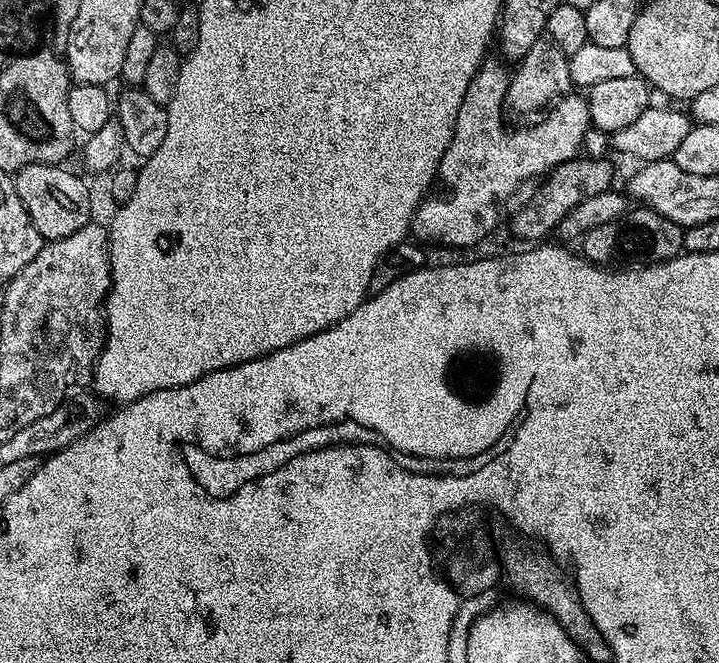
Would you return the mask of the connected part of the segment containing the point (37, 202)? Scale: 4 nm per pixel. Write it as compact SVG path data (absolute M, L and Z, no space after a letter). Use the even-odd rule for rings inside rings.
M31 164L14 173L18 198L22 198L30 214L30 222L34 222L38 234L42 234L45 241L66 238L66 234L74 234L74 230L82 230L82 226L90 223L91 216L88 215L92 212L92 200L88 197L88 188L74 173L67 172L66 169L67 167L58 164Z

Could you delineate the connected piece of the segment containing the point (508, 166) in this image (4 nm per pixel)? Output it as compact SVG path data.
M485 59L470 86L466 86L466 98L462 98L450 146L446 146L446 154L442 154L440 167L444 170L444 180L448 183L448 194L443 198L437 194L429 195L421 200L419 208L412 215L410 232L421 245L440 244L447 247L451 243L469 243L472 247L480 246L496 227L501 227L500 211L496 206L501 205L505 198L512 200L519 189L524 187L526 178L540 180L546 176L549 165L562 166L562 162L577 159L581 155L580 147L584 144L584 135L590 132L588 101L583 95L575 96L575 94L557 100L547 113L549 116L541 124L532 124L529 128L507 128L504 125L504 116L506 117L504 99L508 93L510 72L509 69L503 68L505 65L499 59L496 59L497 61L492 59Z

